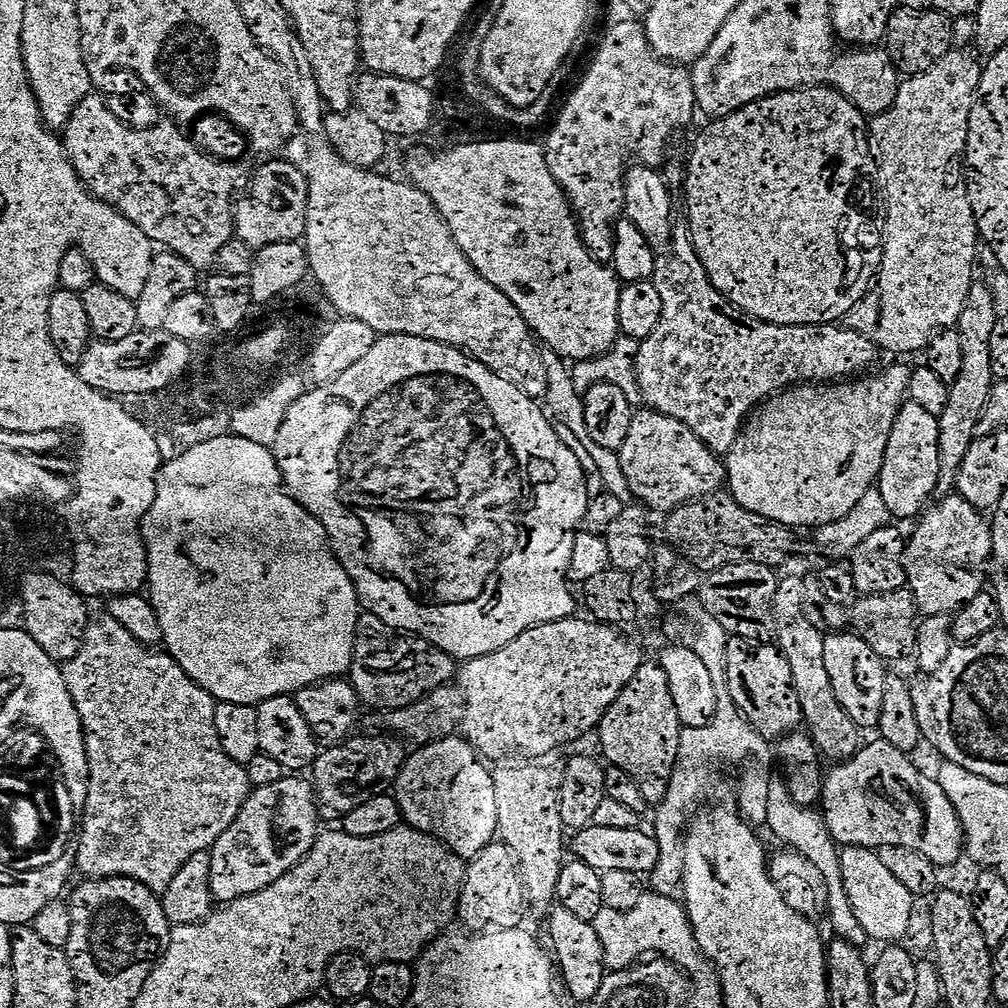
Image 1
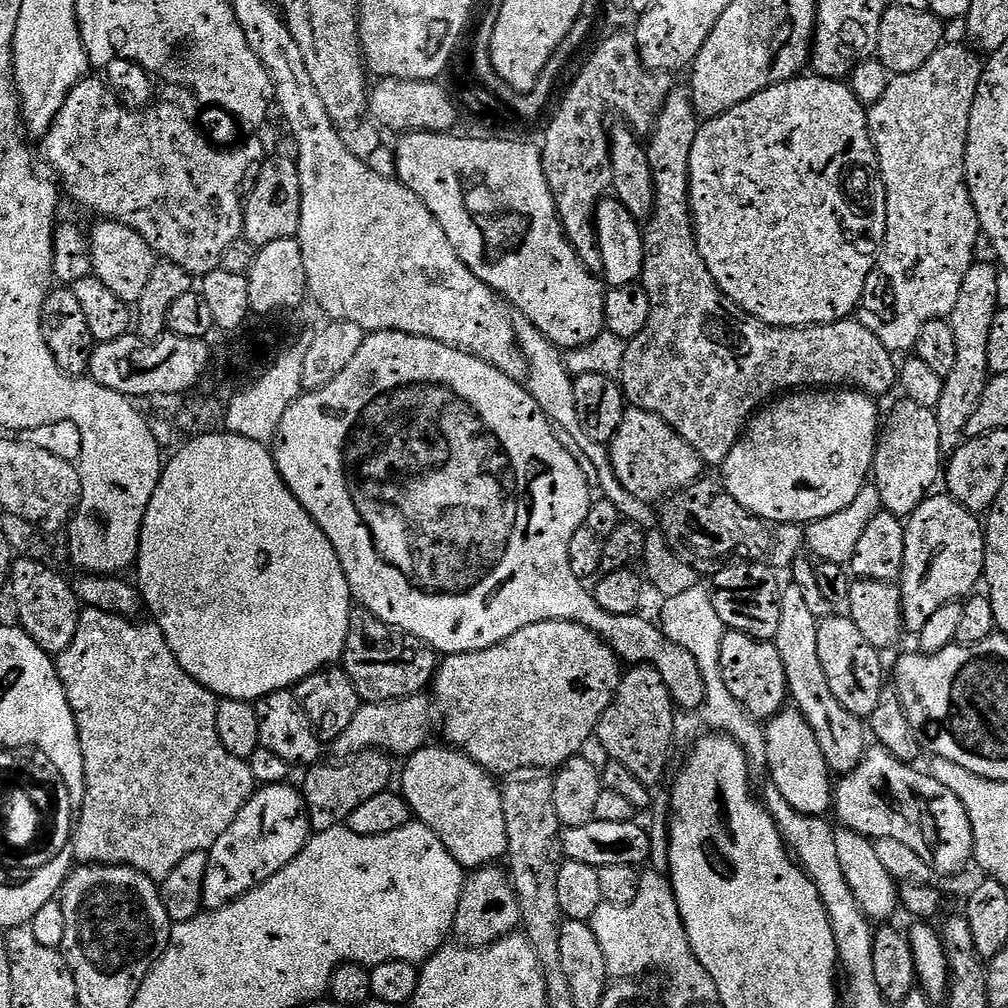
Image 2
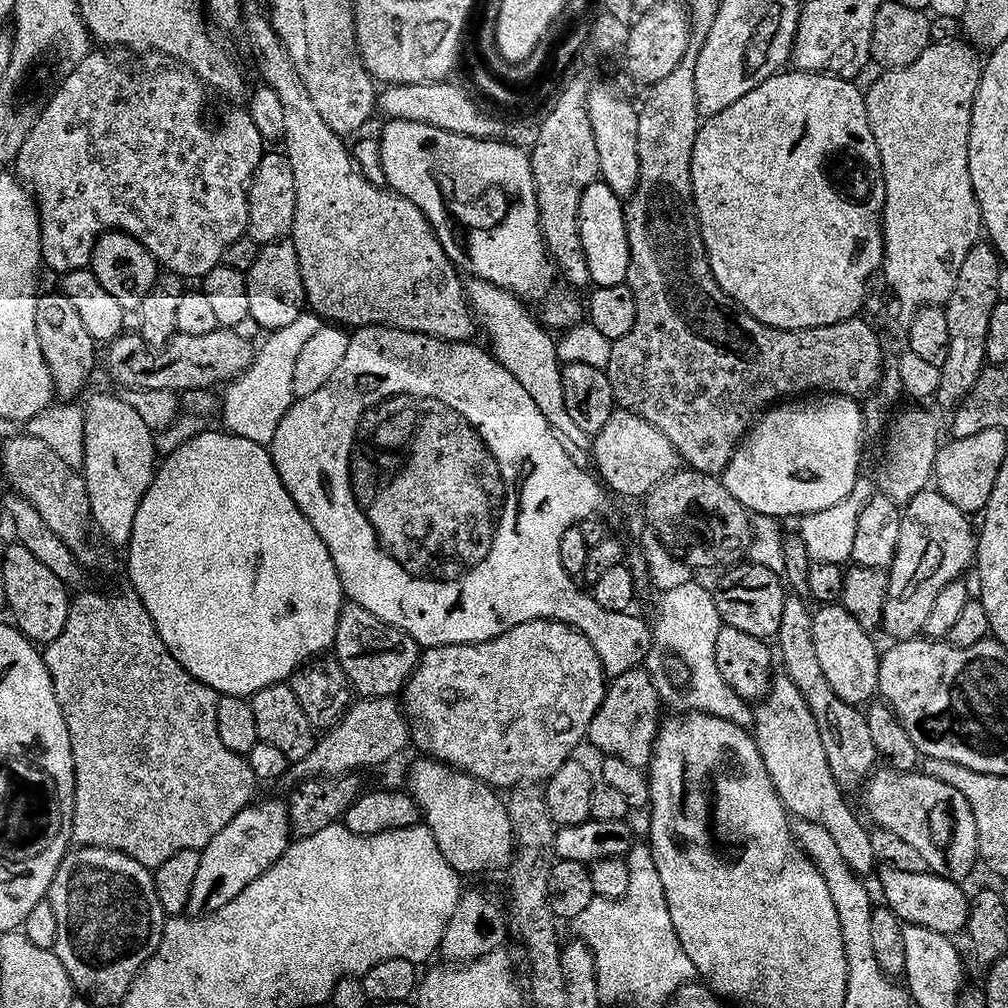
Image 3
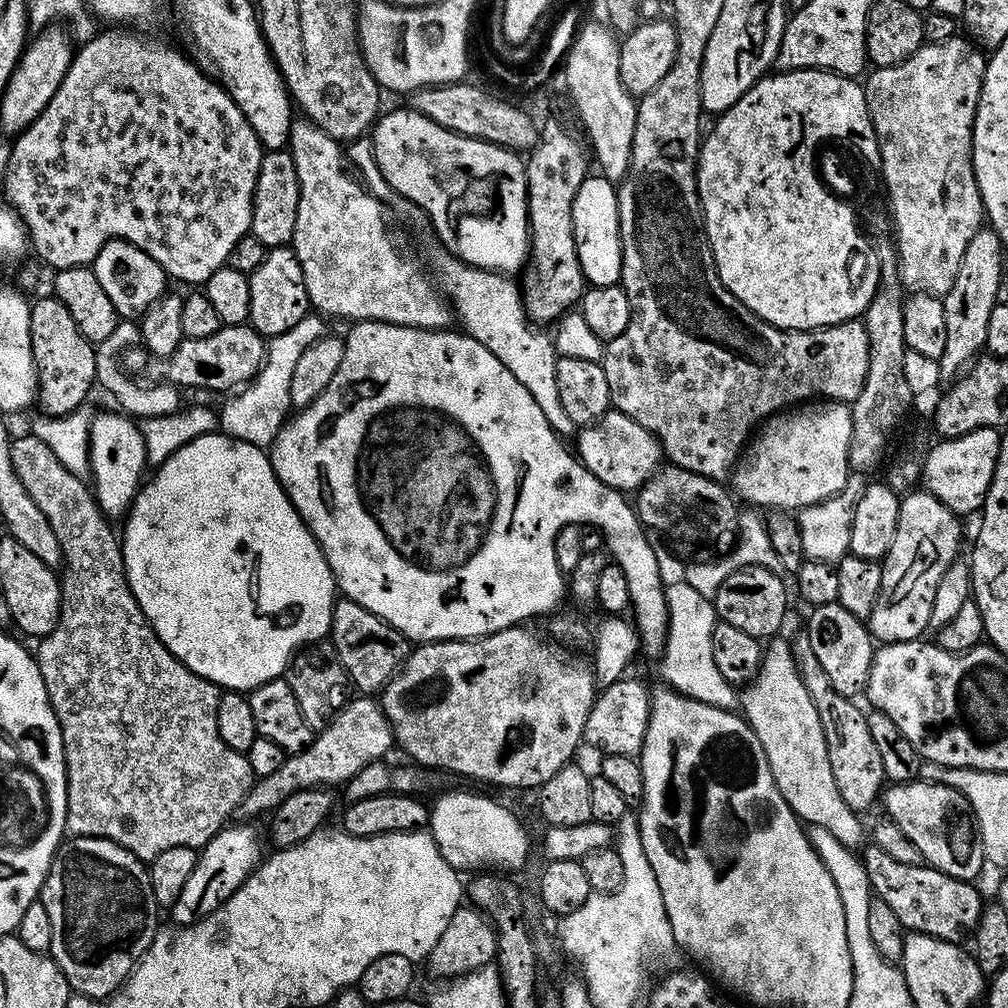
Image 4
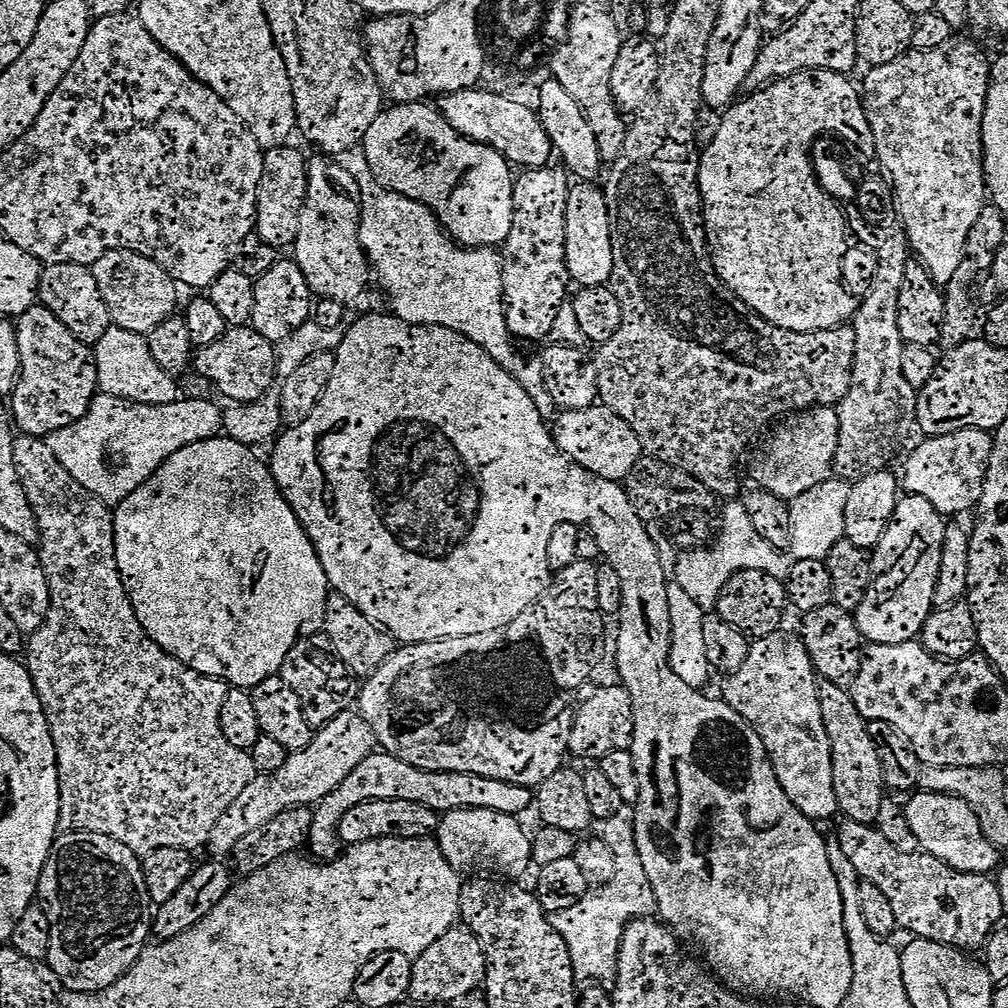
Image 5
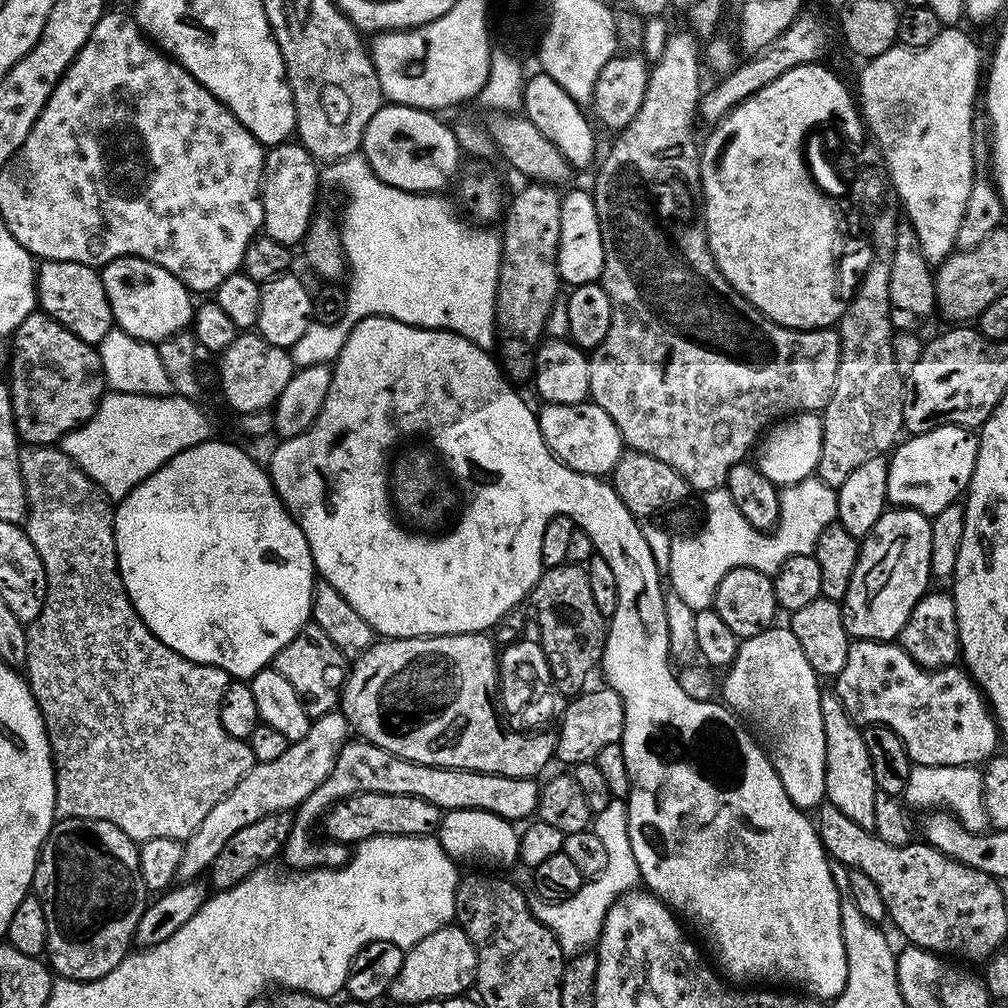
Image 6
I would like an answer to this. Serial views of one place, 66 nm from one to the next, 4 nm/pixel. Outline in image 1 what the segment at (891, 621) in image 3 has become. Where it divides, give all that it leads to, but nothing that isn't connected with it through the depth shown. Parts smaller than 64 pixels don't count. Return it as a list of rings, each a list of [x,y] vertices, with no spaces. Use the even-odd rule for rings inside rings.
[[[953,494],[937,499],[915,521],[914,527],[912,536],[910,532],[906,540],[906,587],[914,594],[921,617],[951,616],[966,606],[970,598],[985,591],[989,583],[992,566],[992,526],[989,517],[970,506],[966,498]]]

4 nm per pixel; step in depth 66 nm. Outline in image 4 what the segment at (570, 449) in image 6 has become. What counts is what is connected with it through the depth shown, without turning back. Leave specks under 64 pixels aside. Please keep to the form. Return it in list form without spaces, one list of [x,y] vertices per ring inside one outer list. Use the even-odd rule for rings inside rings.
[[[609,410],[601,420],[587,425],[579,433],[579,440],[580,463],[590,470],[590,474],[594,474],[594,478],[598,478],[621,494],[629,494],[628,492],[632,494],[643,488],[662,464],[660,441],[642,426],[638,426],[638,422],[626,418],[626,414],[615,410]]]

